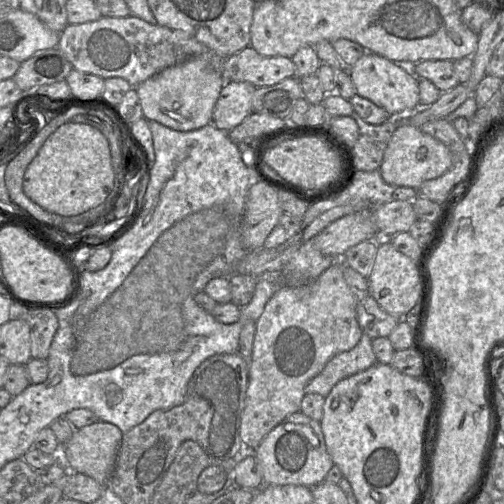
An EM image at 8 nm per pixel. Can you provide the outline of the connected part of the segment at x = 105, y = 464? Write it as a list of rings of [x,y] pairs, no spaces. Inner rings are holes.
[[[100,420],[77,429],[72,438],[62,445],[68,459],[68,470],[86,474],[102,486],[110,486],[122,438],[123,432],[116,425]]]

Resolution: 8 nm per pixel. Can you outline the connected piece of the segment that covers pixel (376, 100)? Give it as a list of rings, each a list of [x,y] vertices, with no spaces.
[[[366,52],[348,70],[357,94],[384,109],[391,116],[399,116],[422,108],[419,106],[418,78],[393,61],[373,52]]]

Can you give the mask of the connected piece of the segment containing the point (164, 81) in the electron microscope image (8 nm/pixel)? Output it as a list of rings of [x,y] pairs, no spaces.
[[[189,58],[182,63],[167,67],[135,88],[146,120],[154,120],[176,131],[193,131],[212,123],[214,107],[226,80],[215,70],[207,58]]]

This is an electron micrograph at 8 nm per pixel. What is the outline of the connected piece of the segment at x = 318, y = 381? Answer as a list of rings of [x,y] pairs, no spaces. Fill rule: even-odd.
[[[362,333],[360,340],[351,350],[333,356],[323,370],[307,383],[305,394],[317,393],[326,398],[337,382],[370,368],[376,362],[372,339]]]

